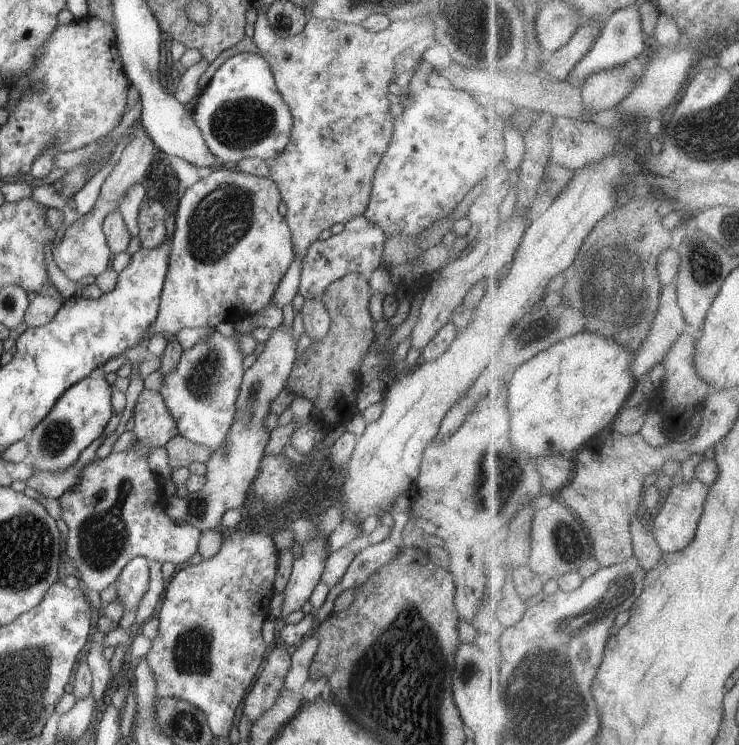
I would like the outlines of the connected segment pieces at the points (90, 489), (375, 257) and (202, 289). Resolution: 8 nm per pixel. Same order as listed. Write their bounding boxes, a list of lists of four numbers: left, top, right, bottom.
[[60,389,202,592],[299,215,387,300],[152,169,295,337]]

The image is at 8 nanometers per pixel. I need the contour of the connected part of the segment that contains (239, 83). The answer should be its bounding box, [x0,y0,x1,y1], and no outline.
[191,53,293,164]

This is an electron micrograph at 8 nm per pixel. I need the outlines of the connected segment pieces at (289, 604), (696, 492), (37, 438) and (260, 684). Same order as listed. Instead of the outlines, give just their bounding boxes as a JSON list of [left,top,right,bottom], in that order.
[[282,535,327,618],[653,477,711,553],[28,375,114,471],[242,643,291,724]]

